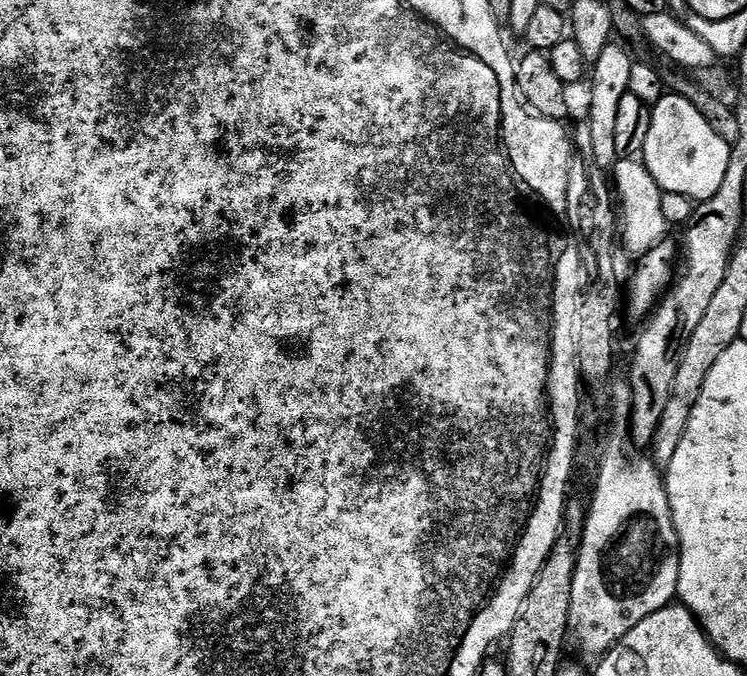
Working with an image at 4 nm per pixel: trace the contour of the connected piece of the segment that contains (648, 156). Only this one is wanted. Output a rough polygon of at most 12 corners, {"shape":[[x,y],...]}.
{"shape":[[684,96],[651,105],[642,161],[661,192],[714,198],[731,147]]}

